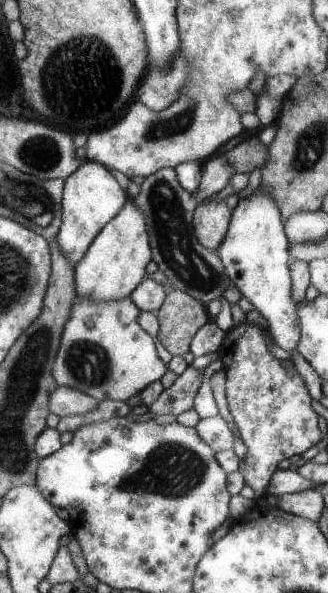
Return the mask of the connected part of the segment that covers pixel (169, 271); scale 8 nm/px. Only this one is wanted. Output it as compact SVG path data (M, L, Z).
M161 168L138 182L140 189L137 195L132 198L132 202L143 212L151 257L157 264L158 270L165 275L173 290L182 291L204 305L213 298L221 296L223 290L232 283L225 275L223 264L215 251L204 248L197 241L192 228L192 215L199 203L179 185L175 170Z

